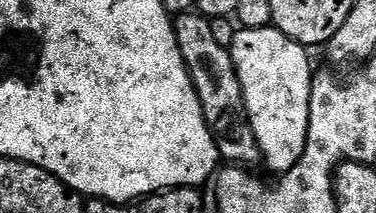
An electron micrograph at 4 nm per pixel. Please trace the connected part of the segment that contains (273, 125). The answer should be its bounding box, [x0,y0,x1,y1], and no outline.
[231,26,315,176]

